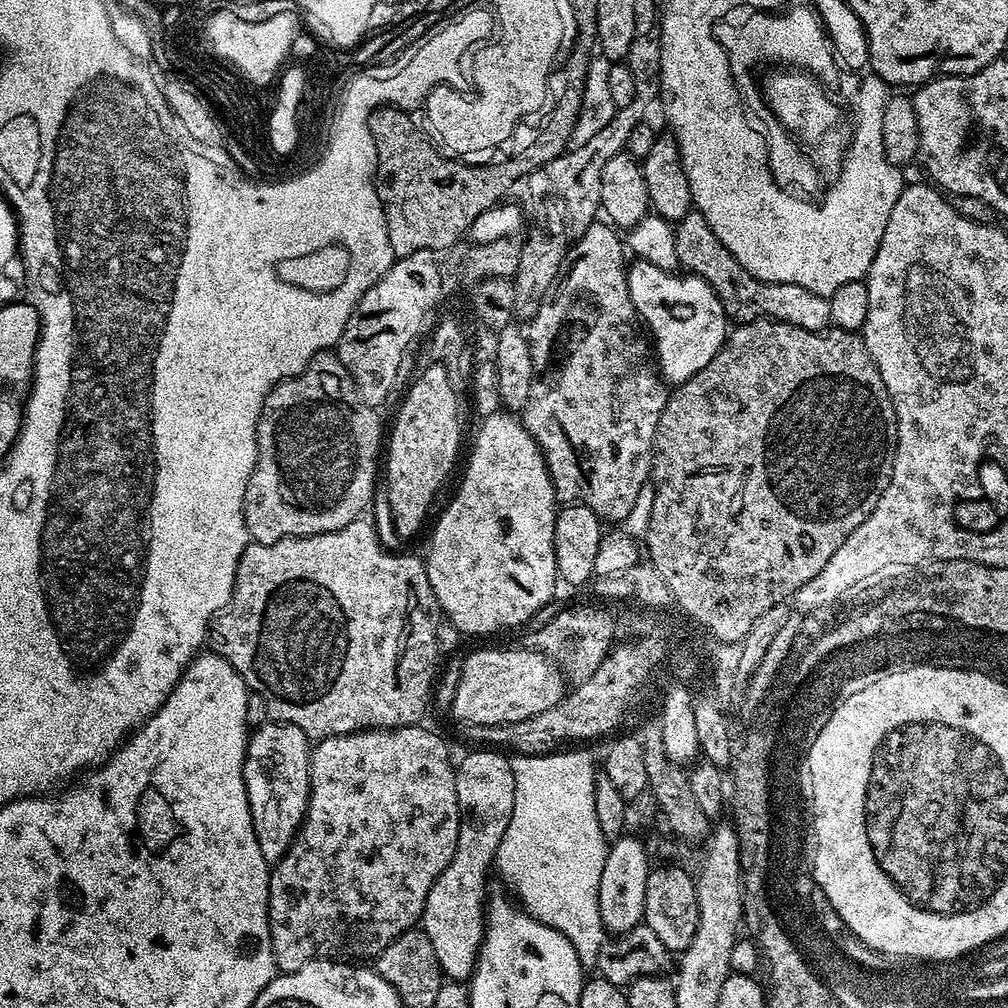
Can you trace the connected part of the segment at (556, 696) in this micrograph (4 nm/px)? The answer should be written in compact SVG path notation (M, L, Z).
M531 647L508 648L503 652L500 648L484 648L481 652L472 652L464 660L464 665L460 668L460 681L456 684L456 693L452 696L452 712L458 719L464 720L465 725L469 724L509 724L510 722L522 722L534 714L542 714L542 710L550 710L566 694L566 688L560 685L559 680L554 676L548 676L549 661L540 652L532 651Z

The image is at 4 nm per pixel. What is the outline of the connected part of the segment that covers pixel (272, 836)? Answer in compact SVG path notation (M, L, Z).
M269 722L249 735L244 757L244 781L252 811L252 825L262 846L262 858L269 866L284 859L293 840L301 831L308 812L308 795L312 789L312 754L309 737L301 728L283 722Z

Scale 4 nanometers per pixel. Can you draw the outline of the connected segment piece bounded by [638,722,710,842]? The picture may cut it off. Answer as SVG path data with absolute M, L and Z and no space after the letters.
M652 722L652 724L646 725L641 732L638 732L638 739L642 746L642 758L646 761L648 791L656 799L662 820L665 820L672 827L670 829L671 835L681 841L683 841L682 839L703 841L710 831L710 820L705 811L698 806L698 801L693 791L690 790L688 772L667 756L659 723Z

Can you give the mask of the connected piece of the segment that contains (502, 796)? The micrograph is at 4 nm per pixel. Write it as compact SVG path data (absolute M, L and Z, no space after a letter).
M496 750L472 751L476 752L470 753L461 764L459 761L455 769L456 797L462 813L458 846L446 870L430 886L422 917L422 930L430 938L430 946L434 946L438 966L452 982L467 981L476 971L476 959L484 943L486 901L490 896L488 871L493 871L496 851L514 810L512 760Z

